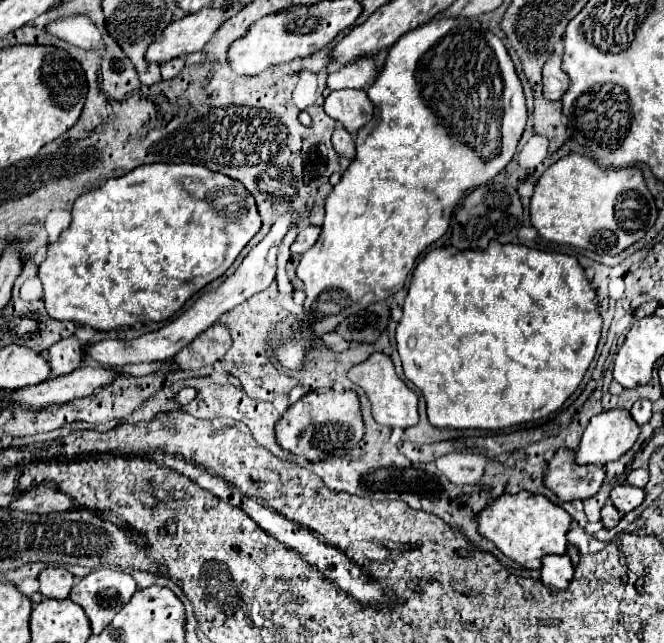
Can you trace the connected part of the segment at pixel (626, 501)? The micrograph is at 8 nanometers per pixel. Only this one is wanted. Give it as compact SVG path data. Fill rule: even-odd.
M620 484L616 486L612 492L610 492L610 498L612 498L612 504L618 508L620 514L626 514L626 512L632 512L634 508L638 508L644 500L644 490L632 486L632 484Z

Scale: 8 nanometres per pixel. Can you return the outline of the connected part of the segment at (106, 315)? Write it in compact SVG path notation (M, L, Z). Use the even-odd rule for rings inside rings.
M146 164L140 168L134 168L132 172L120 176L120 178L110 178L102 188L88 192L86 196L80 196L74 202L72 208L72 224L60 234L58 242L48 246L46 252L46 260L40 266L38 278L44 284L44 304L46 310L52 318L56 320L72 320L78 324L86 324L92 326L96 330L112 330L112 328L120 328L120 326L134 326L136 322L166 322L170 320L184 304L186 300L200 292L206 284L210 284L212 280L220 278L238 258L238 254L242 252L242 248L256 236L256 232L260 230L262 220L260 214L256 210L254 198L250 196L250 192L244 188L244 184L212 172L204 166L194 166L194 164Z

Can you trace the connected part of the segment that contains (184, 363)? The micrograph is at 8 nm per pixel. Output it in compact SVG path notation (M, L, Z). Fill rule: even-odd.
M214 324L212 328L202 332L192 344L182 348L178 356L172 358L172 362L180 364L182 370L198 370L204 366L212 366L214 362L224 358L230 344L232 338L228 330L220 324Z

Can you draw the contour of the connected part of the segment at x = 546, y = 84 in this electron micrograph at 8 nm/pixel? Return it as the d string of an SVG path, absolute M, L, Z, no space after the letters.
M552 56L546 64L544 64L544 78L542 78L542 88L544 88L544 98L546 100L560 100L564 96L564 92L568 90L568 76L562 72L560 68L560 56Z

